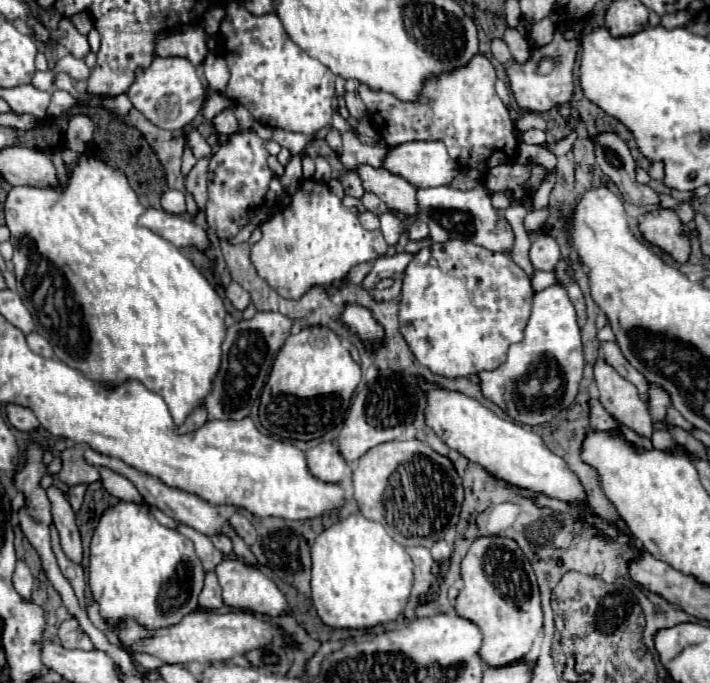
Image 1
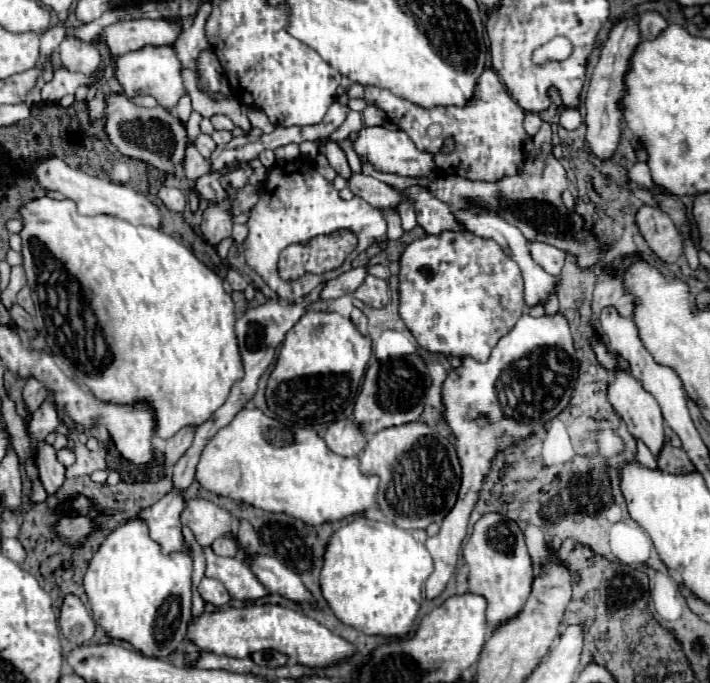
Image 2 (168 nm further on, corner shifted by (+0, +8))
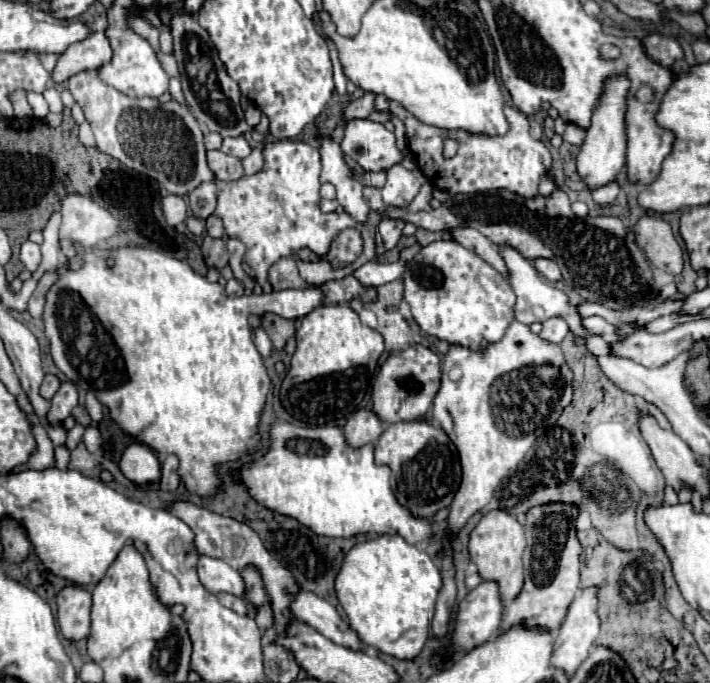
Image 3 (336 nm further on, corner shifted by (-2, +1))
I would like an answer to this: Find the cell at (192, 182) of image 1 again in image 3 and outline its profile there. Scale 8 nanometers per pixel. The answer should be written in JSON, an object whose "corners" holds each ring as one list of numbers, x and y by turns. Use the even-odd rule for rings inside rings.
{"corners":[[365,94,359,100,351,100,351,104,345,108,341,116,343,124,347,124,351,118,367,118,373,110,373,100,375,100,375,94]]}

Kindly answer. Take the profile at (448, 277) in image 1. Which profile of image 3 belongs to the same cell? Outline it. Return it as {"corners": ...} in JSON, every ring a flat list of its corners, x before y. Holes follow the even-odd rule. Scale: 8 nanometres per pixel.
{"corners":[[439,240,423,246,413,260,407,264,403,274,405,282,405,300,411,306,411,314,419,324,421,332,427,336,435,336,449,344,467,346,469,350,483,350,483,344,499,342,507,332,507,326,515,320,515,292,509,280,499,274,491,264,483,262,473,250,463,248,455,240]]}

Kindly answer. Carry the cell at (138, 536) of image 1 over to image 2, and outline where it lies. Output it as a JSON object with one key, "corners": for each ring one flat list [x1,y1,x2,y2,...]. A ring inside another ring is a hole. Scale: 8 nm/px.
{"corners":[[135,519,119,525,101,543,99,551,89,563,83,581,95,623,103,629,103,633,109,639,127,641,133,649,137,649,145,657,155,657,155,659,169,657,185,641,187,625,191,621,191,571,193,571,193,559,183,551,171,555,161,553,161,547,157,547,157,543,149,539,145,523]]}

